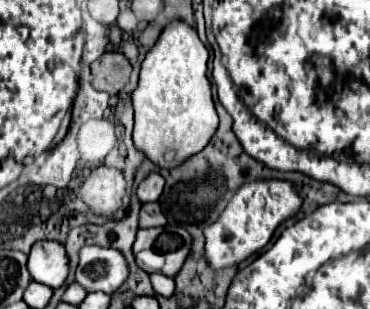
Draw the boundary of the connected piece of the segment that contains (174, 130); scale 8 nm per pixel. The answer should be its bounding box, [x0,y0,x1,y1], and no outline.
[132,18,218,168]

